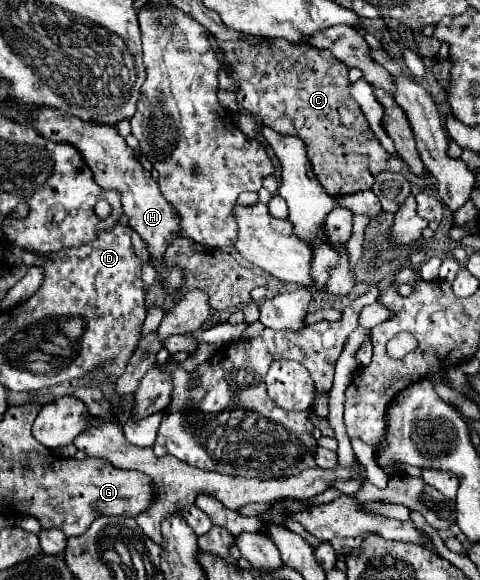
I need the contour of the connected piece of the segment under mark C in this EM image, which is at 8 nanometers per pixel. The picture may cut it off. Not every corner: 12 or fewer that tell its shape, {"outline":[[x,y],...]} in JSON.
{"outline":[[219,42],[241,108],[305,142],[329,196],[413,176],[329,50]]}

